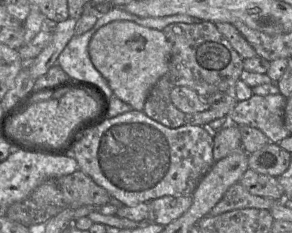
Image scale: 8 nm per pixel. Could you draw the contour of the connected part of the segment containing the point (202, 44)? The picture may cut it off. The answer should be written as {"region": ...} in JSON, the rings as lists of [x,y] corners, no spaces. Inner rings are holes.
{"region":[[[213,22],[169,24],[163,30],[171,45],[168,72],[150,91],[143,112],[168,128],[185,125],[207,126],[213,120],[227,116],[237,104],[236,83],[244,70],[244,59],[231,46]],[[187,86],[196,91],[208,109],[197,113],[184,113],[172,103],[170,93],[174,87]]]}

